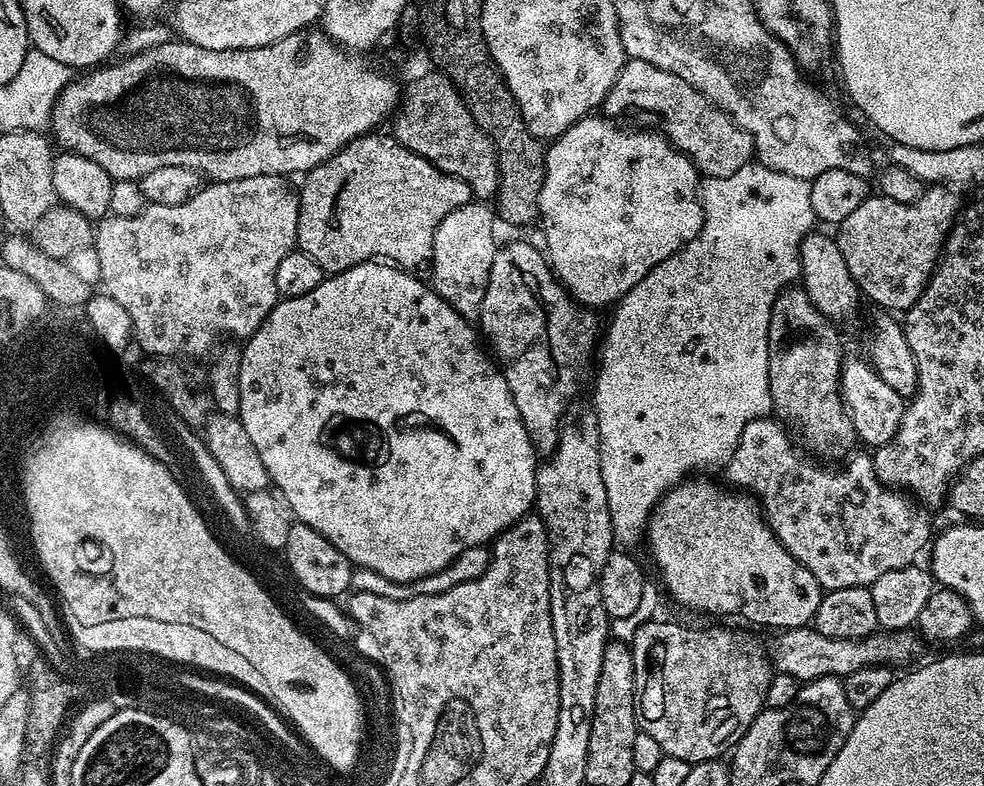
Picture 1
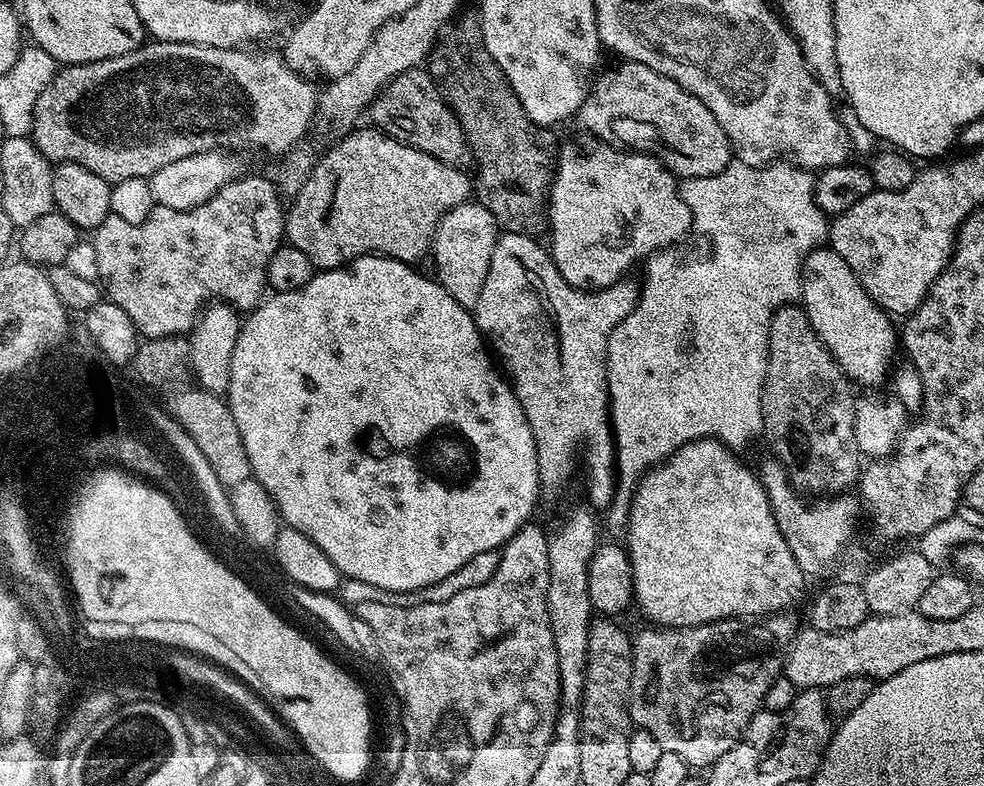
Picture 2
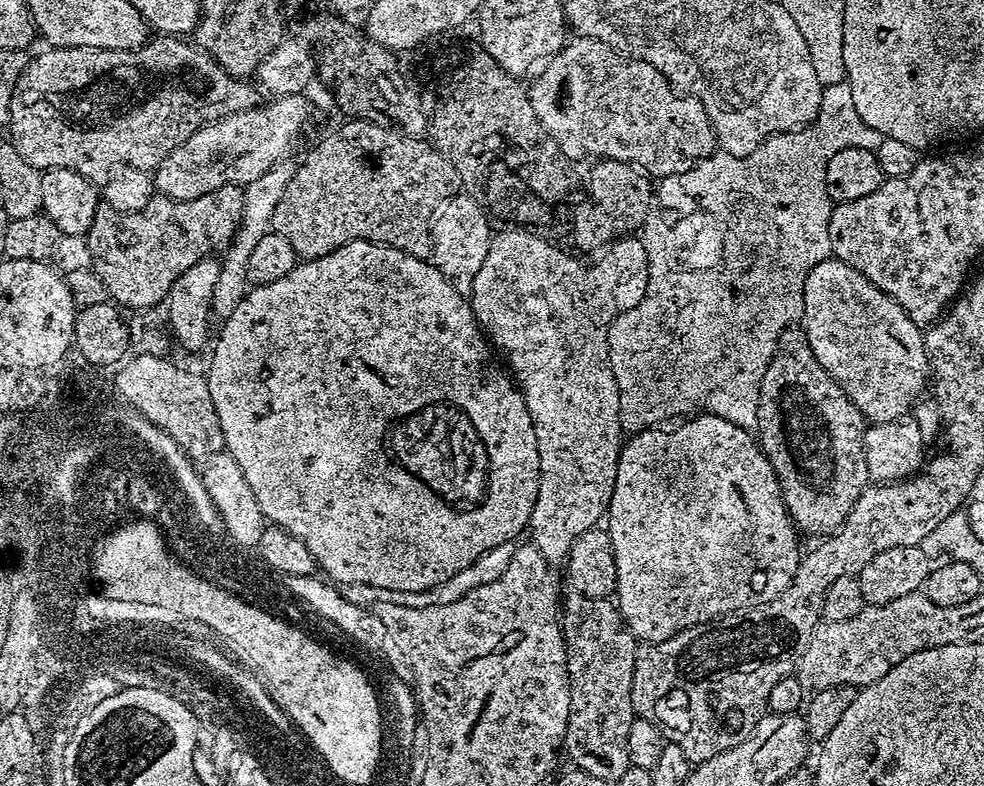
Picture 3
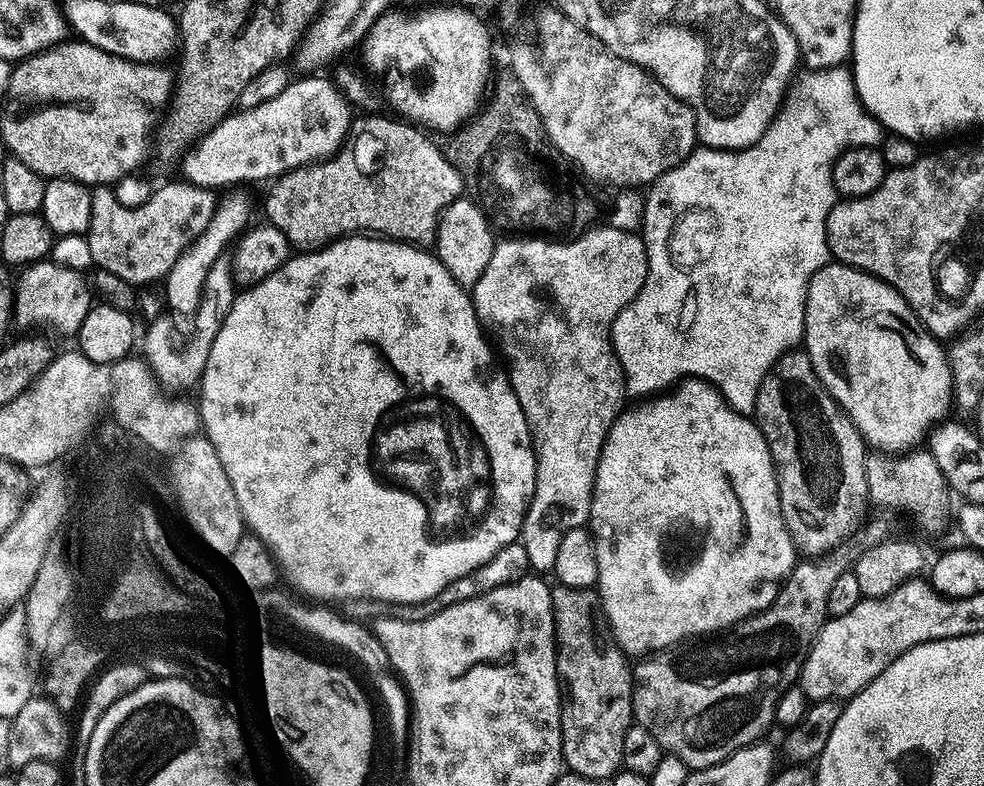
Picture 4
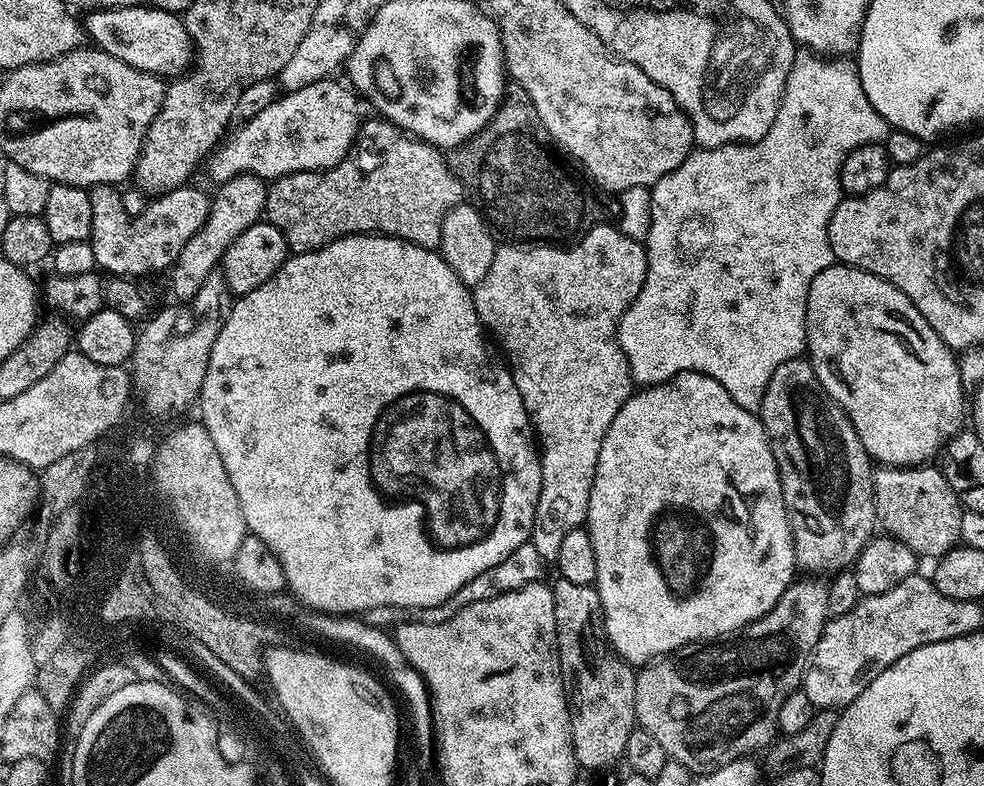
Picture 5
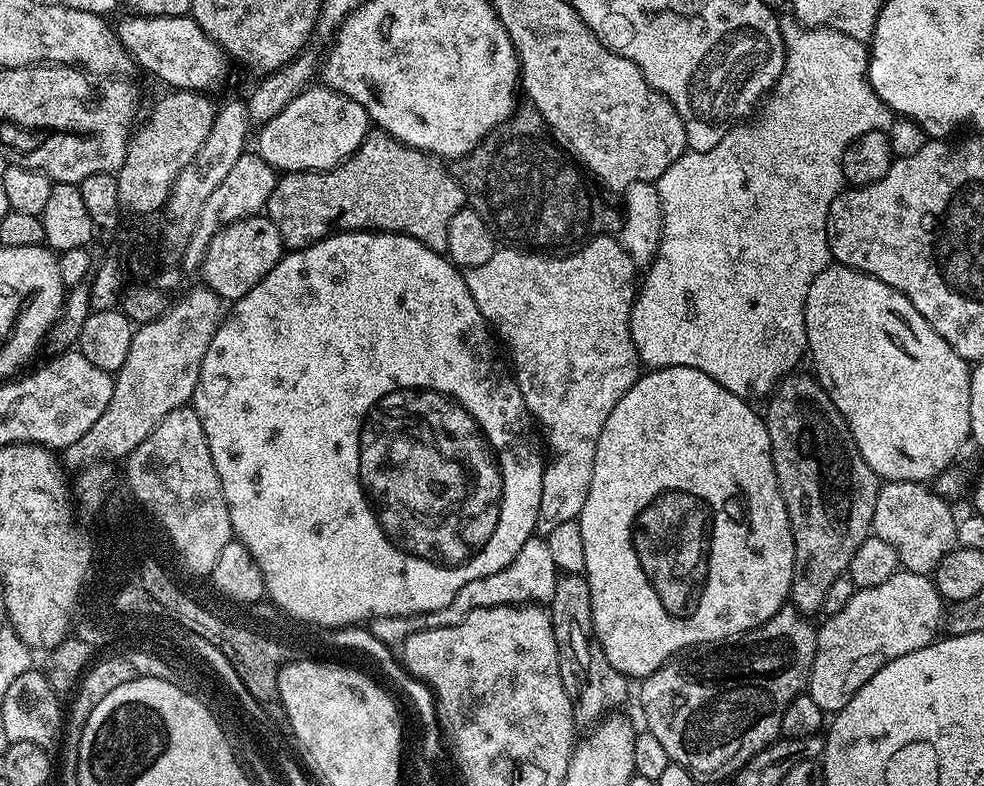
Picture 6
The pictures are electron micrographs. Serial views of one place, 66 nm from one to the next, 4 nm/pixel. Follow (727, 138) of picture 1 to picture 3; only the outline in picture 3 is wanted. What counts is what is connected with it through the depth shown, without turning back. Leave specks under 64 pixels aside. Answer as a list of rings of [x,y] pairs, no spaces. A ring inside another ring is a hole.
[[[577,35],[565,43],[564,49],[551,61],[551,64],[552,69],[549,72],[542,73],[533,84],[530,84],[528,97],[534,106],[534,114],[538,114],[542,126],[546,126],[548,133],[558,142],[562,154],[566,154],[569,160],[579,162],[579,160],[586,159],[587,156],[592,156],[591,159],[593,161],[617,160],[623,164],[631,164],[643,170],[649,177],[659,178],[670,174],[682,174],[682,170],[690,170],[699,160],[704,160],[707,156],[717,151],[716,131],[712,128],[712,123],[702,106],[702,102],[698,102],[693,96],[683,95],[673,88],[668,83],[668,79],[658,69],[650,66],[650,62],[631,59],[615,52],[610,46],[606,46],[606,42],[598,42],[589,36]]]

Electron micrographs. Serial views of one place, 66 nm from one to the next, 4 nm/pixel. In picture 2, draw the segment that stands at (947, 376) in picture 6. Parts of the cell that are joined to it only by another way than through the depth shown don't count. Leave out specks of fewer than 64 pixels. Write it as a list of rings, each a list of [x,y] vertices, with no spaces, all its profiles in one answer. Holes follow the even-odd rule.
[[[817,246],[804,257],[802,307],[810,318],[810,326],[849,381],[857,380],[872,390],[887,376],[889,379],[896,342],[898,346],[897,325],[896,328],[892,325],[893,317],[860,285],[854,270],[830,246]]]

